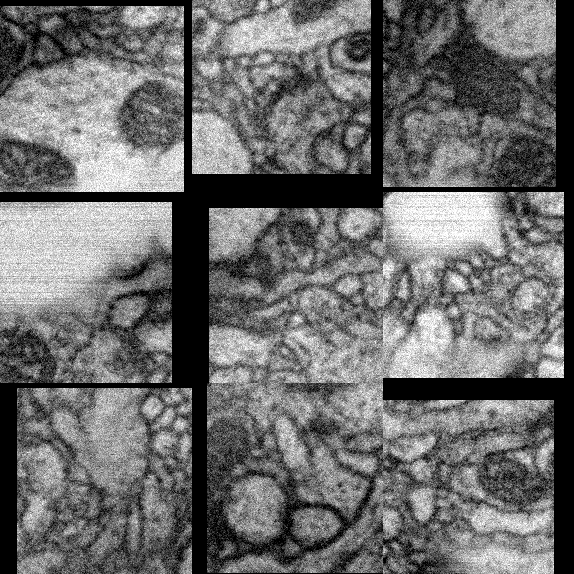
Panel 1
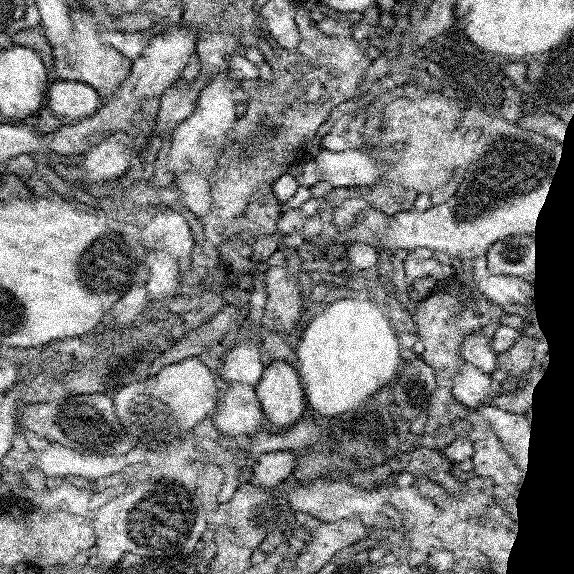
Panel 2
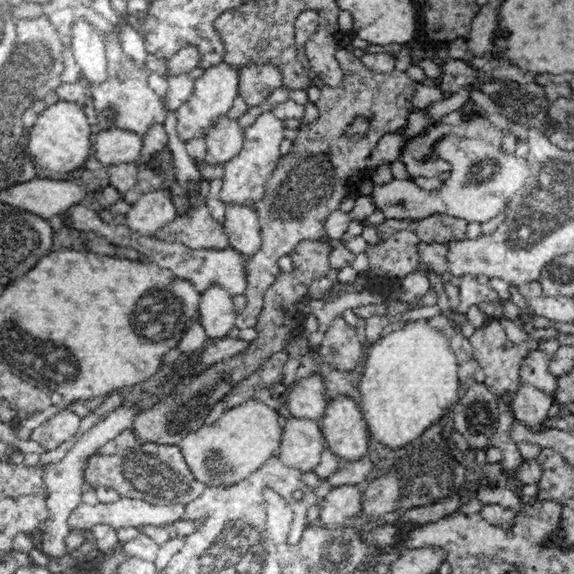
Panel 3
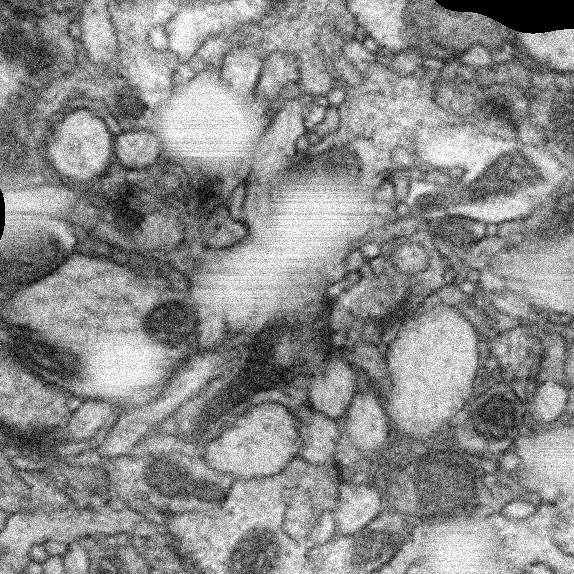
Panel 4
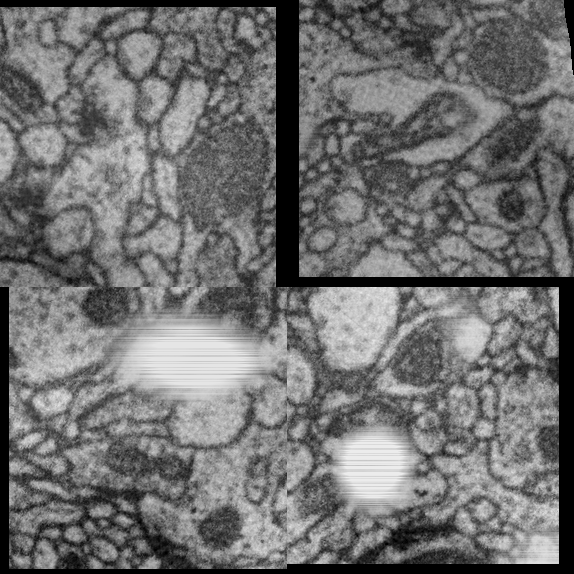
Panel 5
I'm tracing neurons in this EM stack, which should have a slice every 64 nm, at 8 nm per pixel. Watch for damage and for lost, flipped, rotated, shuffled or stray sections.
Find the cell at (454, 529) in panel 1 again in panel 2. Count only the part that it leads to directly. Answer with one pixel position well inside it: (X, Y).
(34, 477)

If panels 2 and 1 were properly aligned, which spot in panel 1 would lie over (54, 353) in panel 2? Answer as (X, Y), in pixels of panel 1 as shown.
(472, 413)

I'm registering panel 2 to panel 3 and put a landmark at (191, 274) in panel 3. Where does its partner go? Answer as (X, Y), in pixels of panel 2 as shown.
(137, 229)

